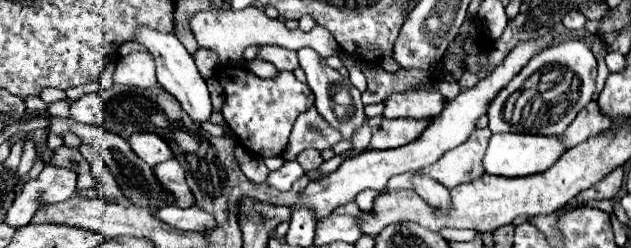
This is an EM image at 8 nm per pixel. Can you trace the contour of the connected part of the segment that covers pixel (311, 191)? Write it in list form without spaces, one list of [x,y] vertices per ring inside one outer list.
[[[548,33],[544,37],[538,39],[530,39],[526,43],[520,43],[506,59],[500,67],[496,67],[496,71],[492,71],[492,75],[488,79],[478,81],[476,87],[462,91],[454,101],[448,103],[448,107],[442,109],[442,113],[438,117],[432,119],[432,123],[428,125],[428,129],[412,143],[396,147],[396,149],[386,149],[386,151],[368,151],[368,153],[360,153],[352,159],[346,159],[336,171],[328,173],[326,177],[322,177],[320,181],[310,181],[308,187],[302,191],[302,195],[298,197],[298,201],[292,207],[308,207],[314,209],[316,219],[324,219],[328,217],[336,207],[346,205],[350,201],[354,201],[354,197],[360,191],[372,189],[372,191],[384,191],[386,183],[390,181],[390,177],[400,175],[400,173],[410,173],[410,171],[420,171],[432,163],[436,163],[448,149],[458,147],[460,143],[464,143],[470,133],[476,129],[474,123],[480,115],[486,115],[490,101],[510,83],[510,79],[542,49],[550,47],[554,43],[554,37]]]

